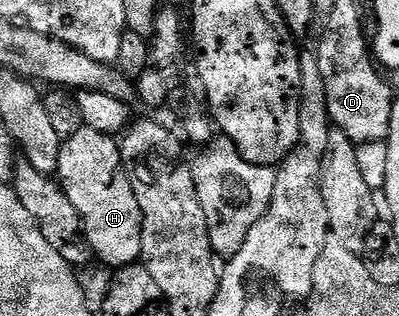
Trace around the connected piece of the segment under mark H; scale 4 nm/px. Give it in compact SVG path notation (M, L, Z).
M87 127L78 130L60 146L58 180L78 211L82 232L95 260L112 265L113 270L137 264L142 251L142 211L124 170L117 138Z

